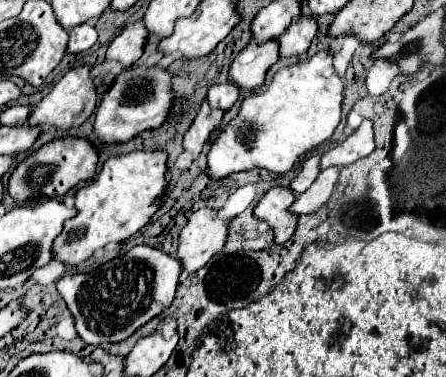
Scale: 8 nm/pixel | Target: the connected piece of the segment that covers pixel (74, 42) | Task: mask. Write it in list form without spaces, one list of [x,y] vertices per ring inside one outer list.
[[[79,24],[73,30],[69,30],[67,52],[79,54],[83,50],[89,50],[95,42],[97,42],[97,30],[91,24]]]

